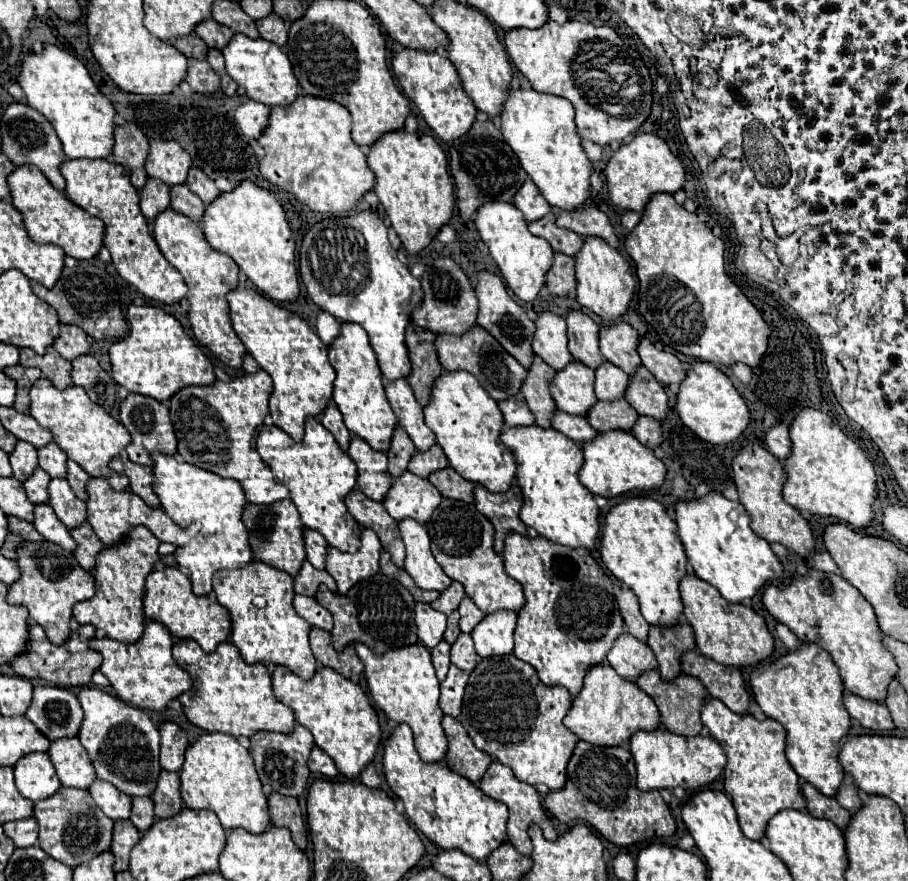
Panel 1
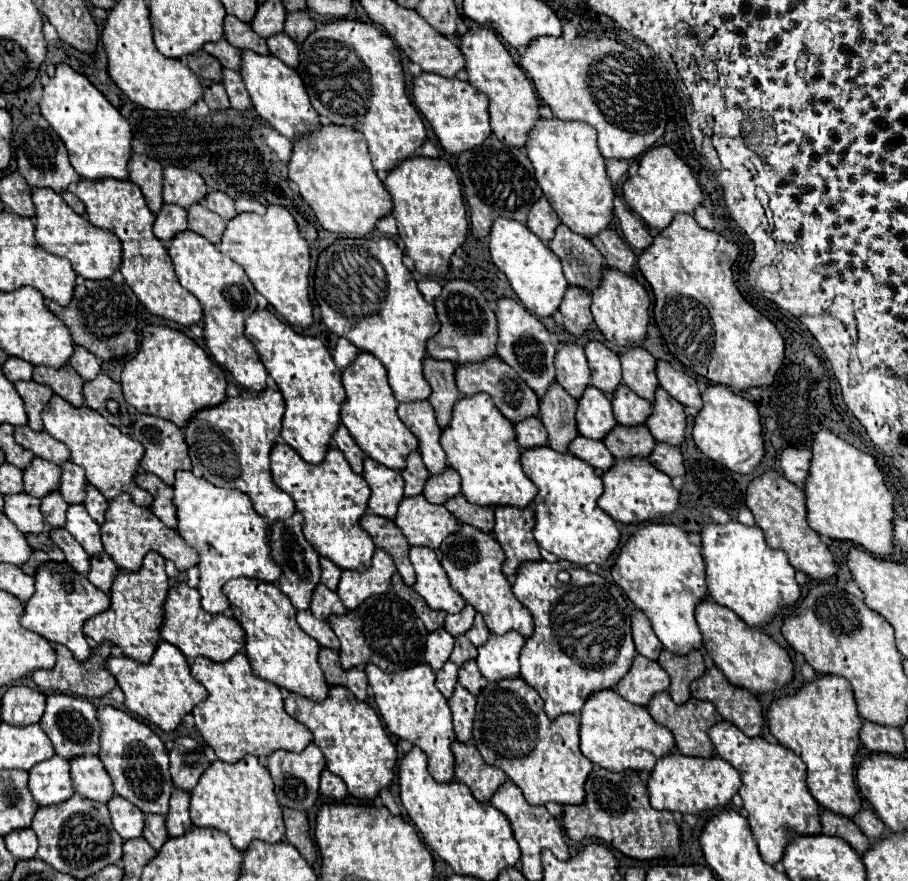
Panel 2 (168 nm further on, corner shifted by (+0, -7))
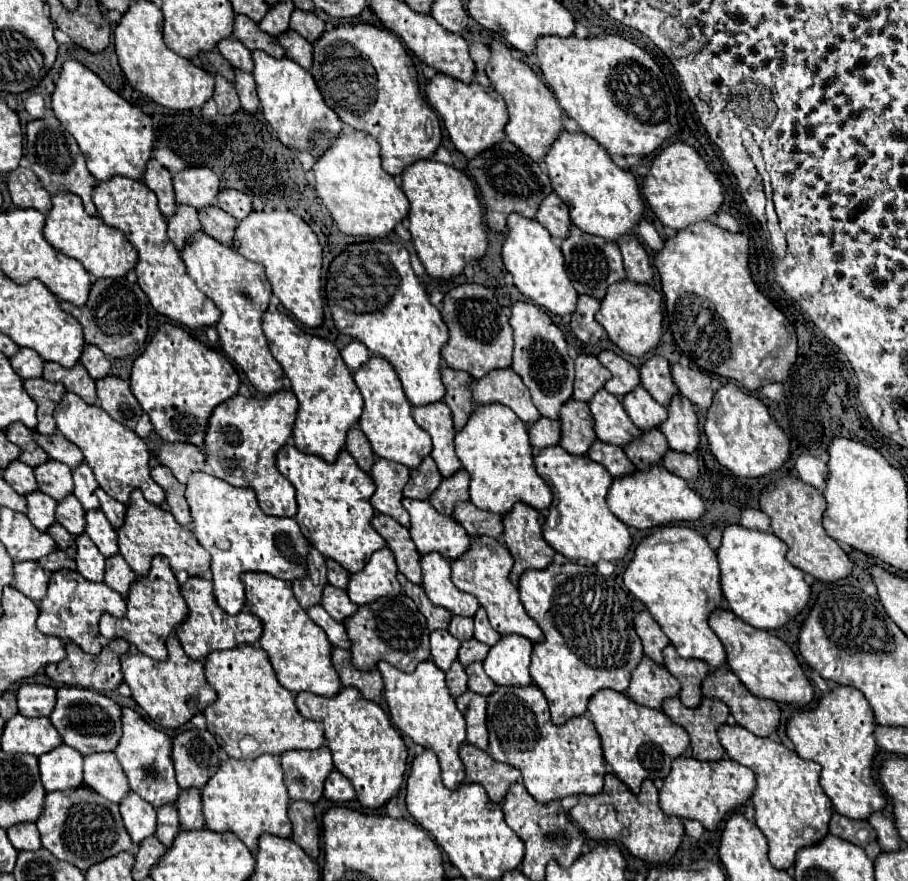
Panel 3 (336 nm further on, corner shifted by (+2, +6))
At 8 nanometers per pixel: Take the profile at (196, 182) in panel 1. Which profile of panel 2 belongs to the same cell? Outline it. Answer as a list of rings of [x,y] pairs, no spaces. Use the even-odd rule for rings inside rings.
[[[209,192],[207,198],[205,198],[205,206],[213,212],[217,212],[221,218],[225,220],[231,220],[237,216],[237,210],[235,210],[235,204],[233,204],[233,198],[223,194],[223,192]]]

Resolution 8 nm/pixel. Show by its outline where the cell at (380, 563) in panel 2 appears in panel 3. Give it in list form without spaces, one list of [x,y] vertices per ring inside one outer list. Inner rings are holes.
[[[383,547],[375,551],[369,559],[369,563],[349,575],[349,585],[347,585],[347,595],[353,603],[363,605],[371,603],[377,597],[395,597],[401,591],[401,585],[395,579],[397,565],[395,557],[389,547]]]

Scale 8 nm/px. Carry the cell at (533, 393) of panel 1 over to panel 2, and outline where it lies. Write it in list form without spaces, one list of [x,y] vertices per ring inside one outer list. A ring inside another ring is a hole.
[[[553,384],[539,404],[539,418],[549,432],[549,446],[561,454],[569,452],[567,444],[579,436],[575,408],[577,400],[571,398],[559,384]]]

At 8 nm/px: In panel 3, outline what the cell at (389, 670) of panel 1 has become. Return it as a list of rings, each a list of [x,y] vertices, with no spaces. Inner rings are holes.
[[[379,661],[377,669],[383,677],[383,697],[387,701],[393,725],[421,747],[433,749],[437,753],[441,779],[445,787],[455,789],[465,779],[465,769],[457,755],[459,745],[465,741],[465,719],[457,709],[455,699],[447,691],[445,673],[433,661],[419,663],[413,673],[401,673],[385,661]]]

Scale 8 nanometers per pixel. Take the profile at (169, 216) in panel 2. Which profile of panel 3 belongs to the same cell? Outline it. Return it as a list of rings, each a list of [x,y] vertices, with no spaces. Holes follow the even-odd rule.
[[[177,205],[177,211],[167,219],[167,235],[179,251],[187,241],[187,237],[199,229],[201,229],[201,223],[197,219],[197,209],[189,205]]]

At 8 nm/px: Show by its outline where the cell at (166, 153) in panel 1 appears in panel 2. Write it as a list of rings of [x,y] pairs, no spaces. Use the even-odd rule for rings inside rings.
[[[175,166],[165,168],[163,200],[167,204],[189,208],[191,204],[203,202],[203,196],[207,196],[207,186],[197,172],[187,168],[175,168]]]

